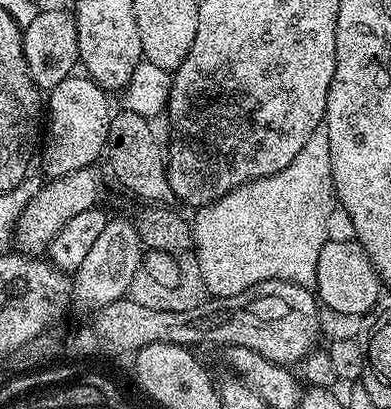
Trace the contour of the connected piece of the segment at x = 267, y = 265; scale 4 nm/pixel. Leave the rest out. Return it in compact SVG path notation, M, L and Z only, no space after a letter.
M326 123L318 125L313 135L305 140L305 145L297 152L291 165L274 173L246 182L231 190L213 205L196 209L192 217L193 254L197 256L197 268L207 294L214 298L237 295L248 290L253 284L277 279L312 287L316 280L317 260L325 243L330 239L329 222L333 210L337 208L335 186L332 183L332 160L329 151L329 136Z

